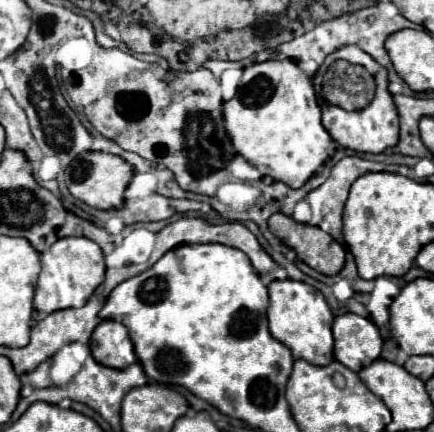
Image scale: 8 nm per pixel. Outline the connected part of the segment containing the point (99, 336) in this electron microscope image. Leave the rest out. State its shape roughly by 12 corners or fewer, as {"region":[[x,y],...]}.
{"region":[[103,320],[91,334],[93,358],[111,368],[137,360],[127,328]]}

